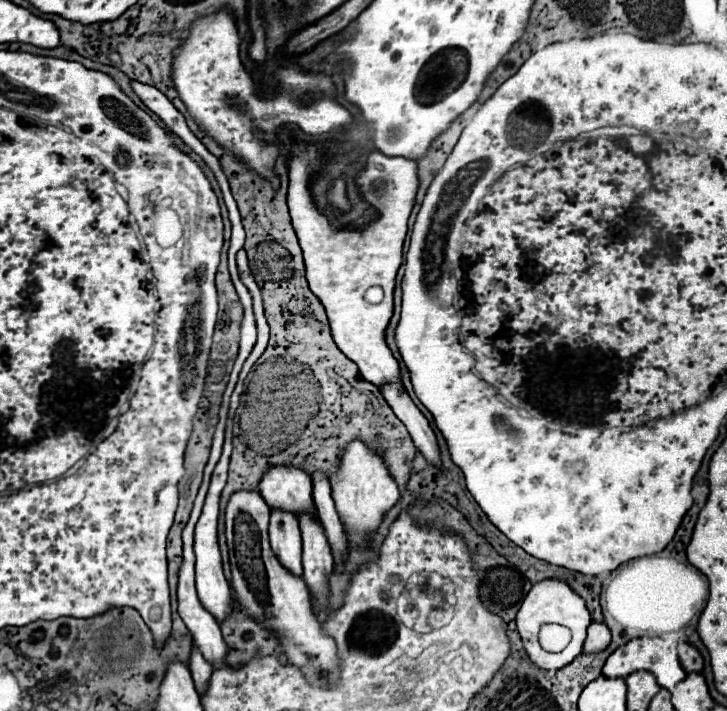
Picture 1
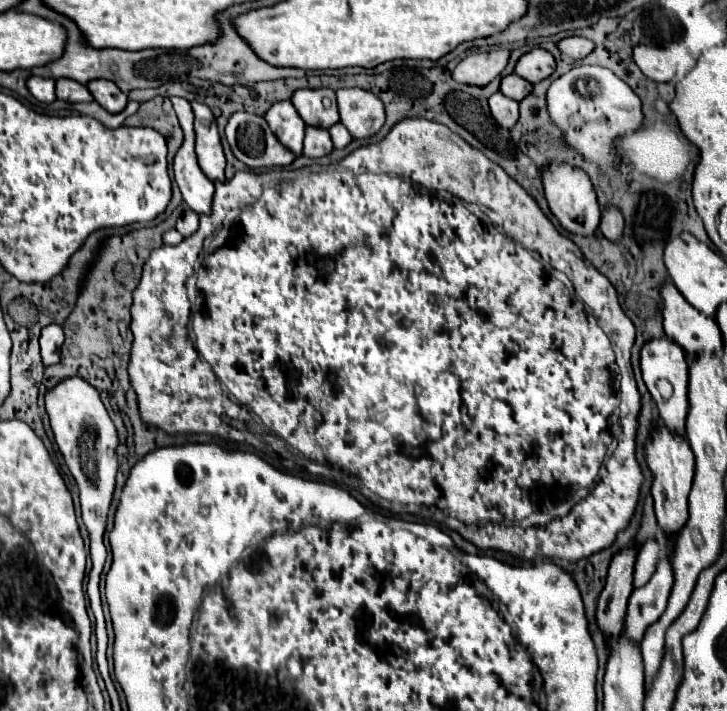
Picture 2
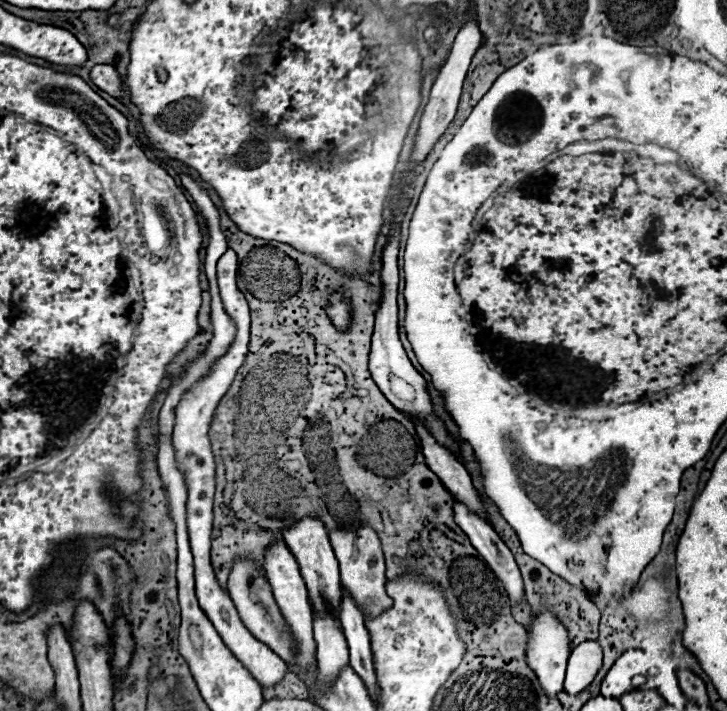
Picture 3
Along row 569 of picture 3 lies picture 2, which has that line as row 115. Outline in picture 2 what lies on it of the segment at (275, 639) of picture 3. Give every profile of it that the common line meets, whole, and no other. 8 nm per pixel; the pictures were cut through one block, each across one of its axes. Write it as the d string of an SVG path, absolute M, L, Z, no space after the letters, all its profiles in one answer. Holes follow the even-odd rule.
M236 112L226 124L226 140L232 154L250 168L284 168L296 158L282 148L266 120L256 114Z

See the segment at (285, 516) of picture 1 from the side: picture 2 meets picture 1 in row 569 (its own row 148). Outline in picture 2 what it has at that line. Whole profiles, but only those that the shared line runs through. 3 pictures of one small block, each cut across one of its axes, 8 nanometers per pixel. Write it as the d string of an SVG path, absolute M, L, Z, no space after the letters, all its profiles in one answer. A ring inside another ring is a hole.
M290 100L276 102L266 112L266 122L274 136L280 140L284 148L288 148L294 156L302 156L302 138L304 138L304 120L298 116L296 108L290 104Z

